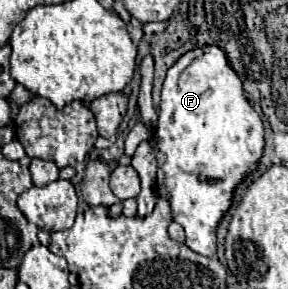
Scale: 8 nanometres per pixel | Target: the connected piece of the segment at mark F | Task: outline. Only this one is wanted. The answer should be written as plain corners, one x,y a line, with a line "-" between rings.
201,46
185,52
169,70
161,90
159,122
153,132
157,158
157,192
165,196
173,210
173,220
185,230
185,244
203,256
215,256
215,230
221,216
231,206
233,188
257,166
263,154
261,116
247,102
239,74
229,66
229,58
219,46

